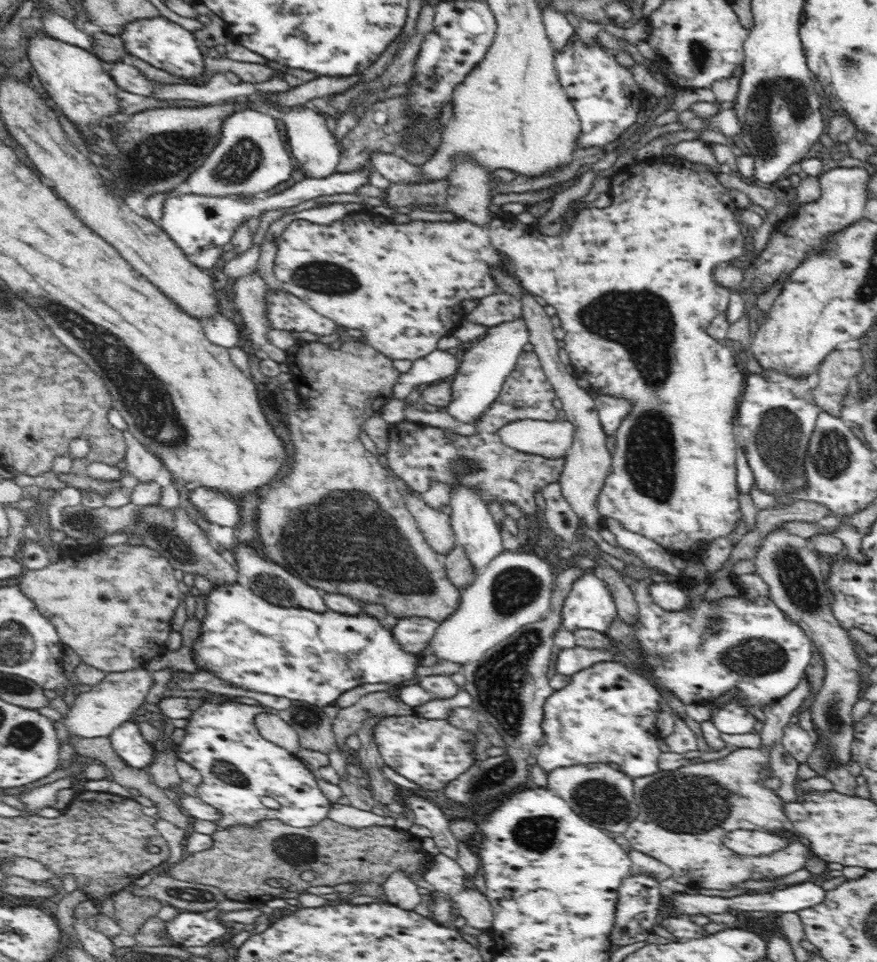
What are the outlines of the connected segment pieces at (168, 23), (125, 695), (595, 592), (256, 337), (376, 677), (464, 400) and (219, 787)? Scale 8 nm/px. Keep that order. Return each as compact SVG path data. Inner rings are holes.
M158 16L158 18L144 18L144 20L128 22L119 37L123 40L128 54L137 56L160 70L166 70L171 75L195 79L204 74L204 59L202 59L193 33L168 18Z
M130 669L124 672L105 673L104 680L92 687L90 692L80 693L65 716L63 726L71 736L96 738L109 736L112 731L128 720L140 706L154 685L152 674L146 669Z
M584 569L566 596L560 617L564 630L592 629L604 633L610 630L618 612L606 583L592 569Z
M257 270L252 271L235 280L233 300L248 334L245 340L250 341L254 349L267 352L272 360L286 365L287 351L278 349L266 339L267 332L272 329L266 314L266 291L264 279Z
M239 583L224 584L224 586L213 586L212 590L207 595L207 603L205 604L207 613L201 623L201 634L197 641L193 644L193 657L199 664L198 668L201 670L210 671L214 675L218 675L220 679L225 680L227 684L235 688L242 688L243 690L250 690L251 692L258 692L259 694L272 694L274 696L283 696L290 700L301 700L302 702L309 702L314 706L324 708L325 706L334 705L340 695L348 690L352 690L358 686L365 684L380 684L386 683L390 686L395 686L403 682L412 680L416 675L416 668L418 668L418 654L408 653L402 649L402 645L394 639L392 631L384 625L378 623L378 619L368 616L364 610L357 615L342 614L328 609L326 612L320 613L313 610L308 610L298 607L282 607L280 605L273 605L264 600L250 589L244 588Z
M523 318L488 327L487 333L475 340L474 345L464 353L462 362L459 362L458 370L450 383L451 396L445 408L446 412L457 421L476 424L486 410L496 402L506 377L514 370L524 352L522 347L529 342L528 335Z
M230 701L223 703L203 702L187 718L184 739L176 745L174 750L178 759L190 764L202 775L202 782L197 788L198 795L206 804L218 809L220 818L214 822L220 829L236 825L253 827L261 820L268 819L276 819L299 829L308 828L326 820L328 811L333 805L320 791L316 777L310 772L310 769L304 766L302 759L285 748L266 740L259 733L255 725L255 718L257 714L267 711L268 708L260 704L250 706ZM260 796L272 796L280 803L280 808L266 807L260 800Z

